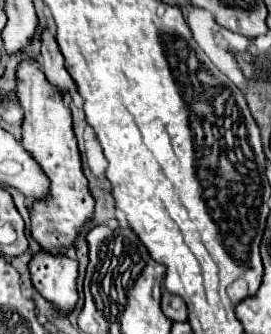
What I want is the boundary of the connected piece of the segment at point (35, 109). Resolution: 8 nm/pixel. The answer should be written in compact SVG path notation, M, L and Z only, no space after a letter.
M46 29L40 33L40 39L42 39L44 73L40 71L40 65L32 59L22 61L16 69L16 77L18 77L16 95L26 111L26 119L22 123L22 145L34 155L34 159L42 165L44 173L50 177L50 201L32 205L32 213L30 213L32 237L38 241L42 251L52 255L68 255L76 249L80 227L86 225L94 215L94 197L90 193L88 179L82 173L82 161L80 161L76 137L72 131L72 115L62 101L62 95L78 93L76 81L72 81L70 73L66 71L64 55L58 49L54 33Z

